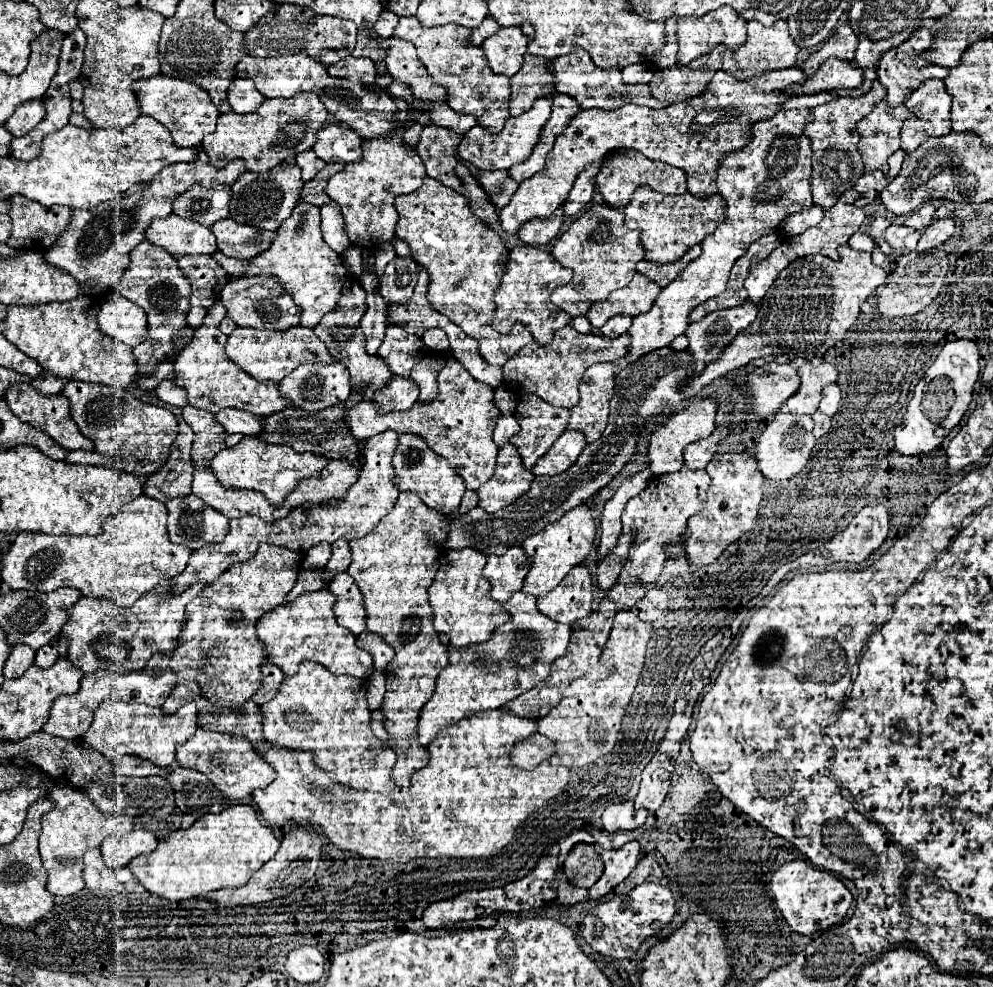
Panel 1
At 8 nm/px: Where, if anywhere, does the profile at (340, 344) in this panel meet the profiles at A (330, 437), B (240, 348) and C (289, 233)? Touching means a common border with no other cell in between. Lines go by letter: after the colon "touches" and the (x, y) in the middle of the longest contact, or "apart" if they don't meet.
A: touches (359, 390)
B: touches (324, 343)
C: touches (335, 305)

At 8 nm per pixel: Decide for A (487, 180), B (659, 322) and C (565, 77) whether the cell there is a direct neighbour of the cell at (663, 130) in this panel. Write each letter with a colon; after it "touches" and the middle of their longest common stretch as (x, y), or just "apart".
A: touches (511, 197)
B: touches (740, 148)
C: touches (603, 109)

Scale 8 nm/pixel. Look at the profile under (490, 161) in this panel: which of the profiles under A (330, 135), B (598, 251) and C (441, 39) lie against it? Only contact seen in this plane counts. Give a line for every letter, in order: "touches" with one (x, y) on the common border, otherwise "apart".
A: apart
B: apart
C: touches (493, 131)

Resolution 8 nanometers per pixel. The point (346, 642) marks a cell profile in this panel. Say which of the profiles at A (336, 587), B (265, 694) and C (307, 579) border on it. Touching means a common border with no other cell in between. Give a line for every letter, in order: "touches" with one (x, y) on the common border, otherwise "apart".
A: touches (334, 614)
B: touches (276, 665)
C: touches (302, 594)

